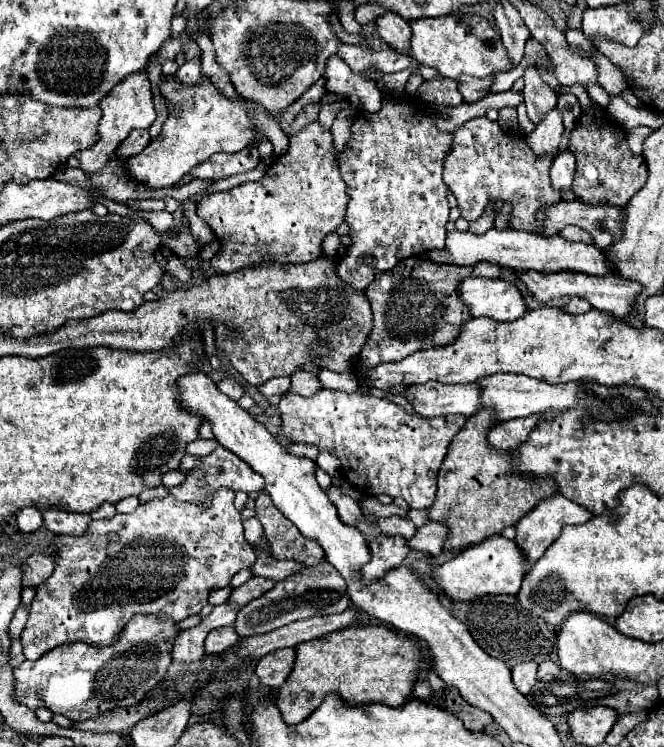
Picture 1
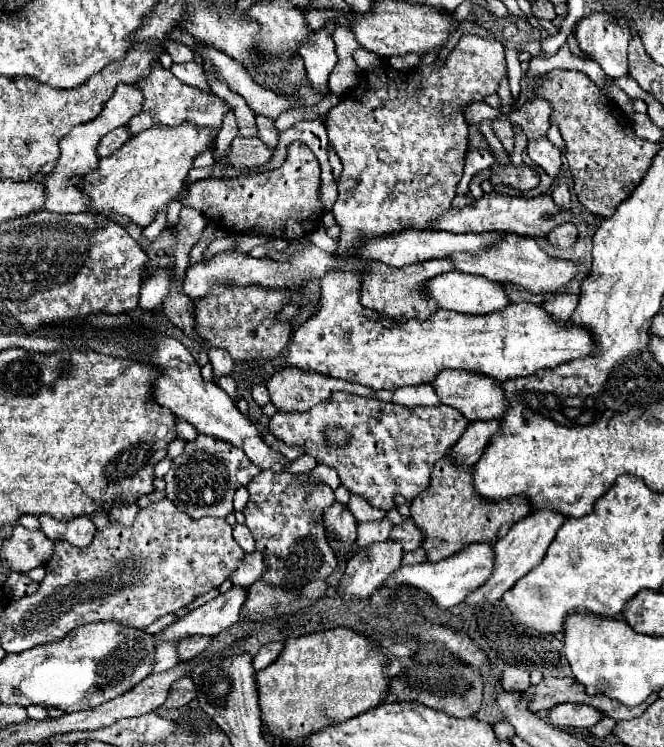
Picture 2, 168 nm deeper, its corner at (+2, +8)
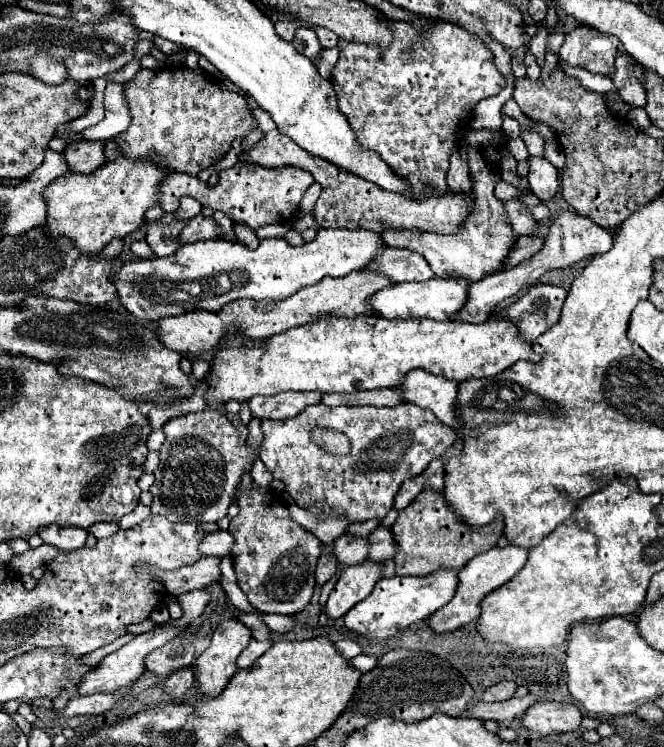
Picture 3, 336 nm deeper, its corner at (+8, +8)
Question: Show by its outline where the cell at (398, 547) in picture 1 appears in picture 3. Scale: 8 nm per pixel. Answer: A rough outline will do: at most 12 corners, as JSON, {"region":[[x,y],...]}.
{"region":[[382,566],[344,568],[324,604],[342,618],[372,592]]}

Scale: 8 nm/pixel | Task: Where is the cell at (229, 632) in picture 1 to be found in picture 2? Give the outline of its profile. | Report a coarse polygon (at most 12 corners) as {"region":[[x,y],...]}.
{"region":[[188,636],[178,644],[180,660],[192,660],[212,636]]}

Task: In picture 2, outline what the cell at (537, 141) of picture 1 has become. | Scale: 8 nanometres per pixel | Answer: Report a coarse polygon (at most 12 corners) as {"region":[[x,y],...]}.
{"region":[[546,136],[528,140],[528,156],[558,176],[562,152]]}

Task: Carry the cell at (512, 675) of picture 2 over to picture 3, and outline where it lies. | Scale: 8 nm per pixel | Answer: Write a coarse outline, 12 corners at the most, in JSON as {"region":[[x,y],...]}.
{"region":[[508,680],[494,684],[482,694],[484,702],[504,702],[516,686]]}

